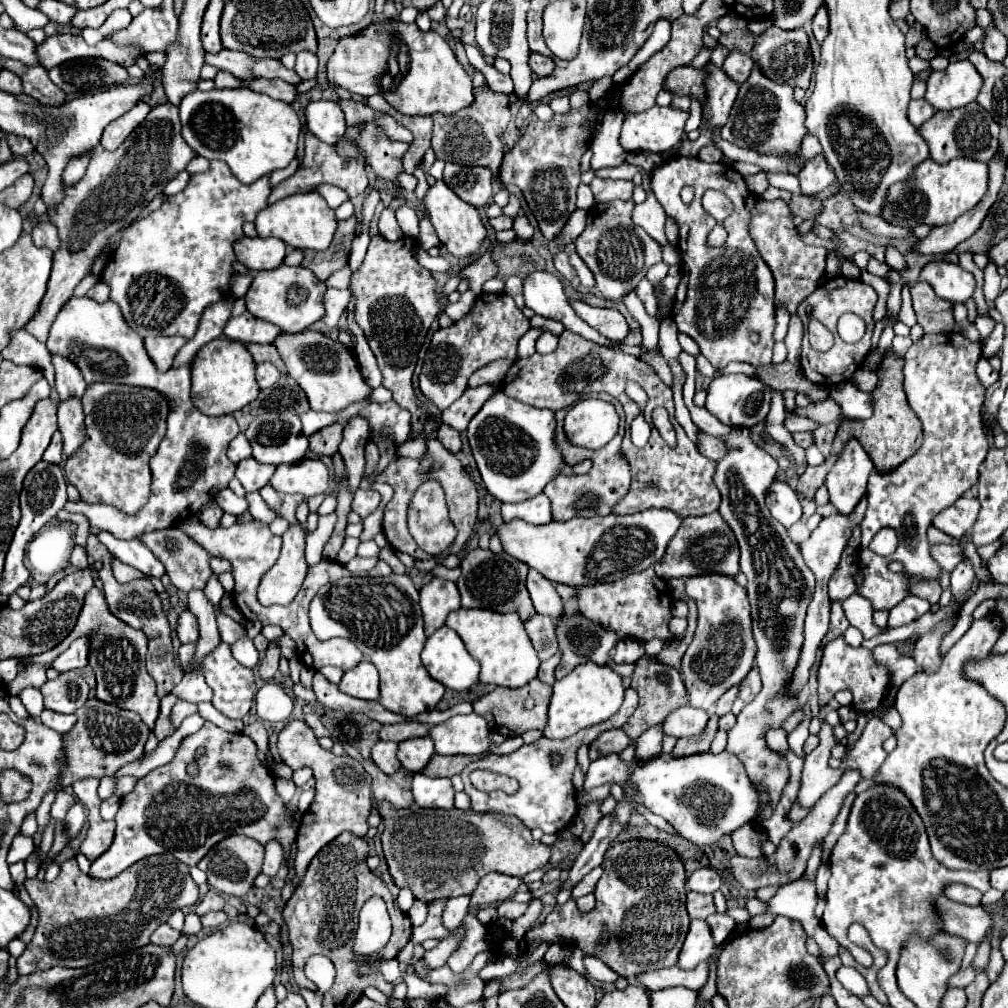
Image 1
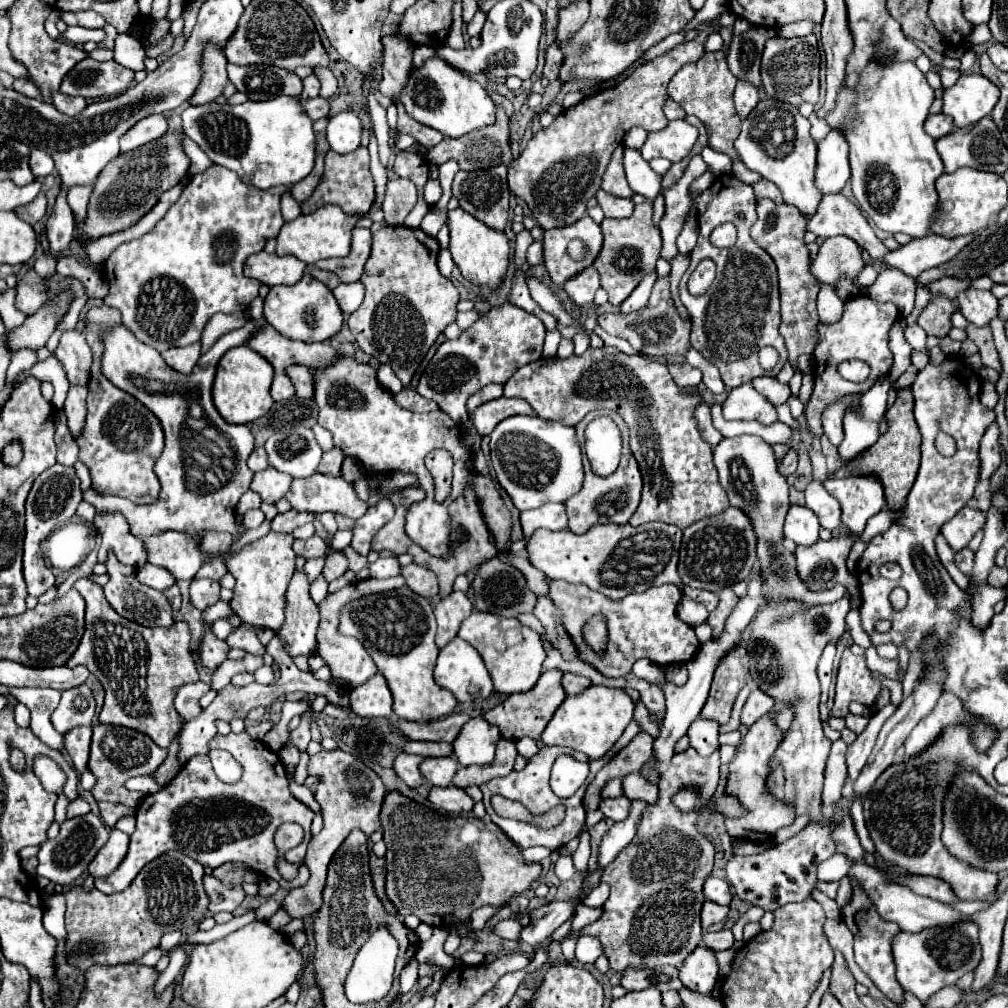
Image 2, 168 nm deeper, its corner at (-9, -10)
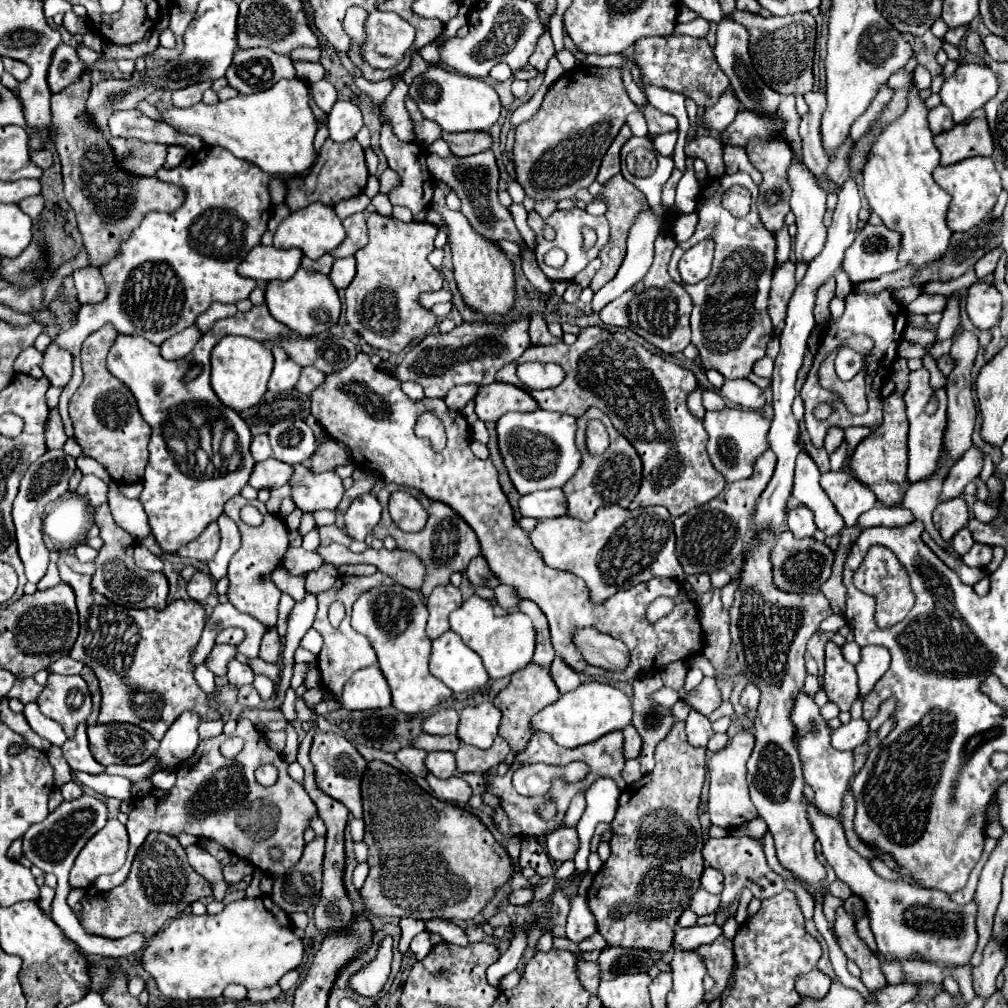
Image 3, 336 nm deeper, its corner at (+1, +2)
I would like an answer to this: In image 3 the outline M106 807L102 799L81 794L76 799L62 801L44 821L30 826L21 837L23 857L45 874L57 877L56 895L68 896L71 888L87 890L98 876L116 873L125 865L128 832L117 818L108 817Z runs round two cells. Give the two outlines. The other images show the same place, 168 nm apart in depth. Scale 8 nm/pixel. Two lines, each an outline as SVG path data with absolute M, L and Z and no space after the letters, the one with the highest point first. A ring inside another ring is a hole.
M81 794L76 799L62 801L44 821L30 826L21 837L23 857L29 859L36 867L40 867L45 874L54 874L57 877L56 895L60 896L62 893L61 896L68 896L71 890L68 884L69 873L74 866L74 860L86 842L107 822L109 817L106 807L107 803L102 799Z
M108 818L103 828L97 831L78 853L76 860L74 860L74 866L69 873L68 884L71 888L87 890L93 886L93 882L98 876L116 873L121 869L127 860L128 850L129 836L126 826L120 823L117 818Z

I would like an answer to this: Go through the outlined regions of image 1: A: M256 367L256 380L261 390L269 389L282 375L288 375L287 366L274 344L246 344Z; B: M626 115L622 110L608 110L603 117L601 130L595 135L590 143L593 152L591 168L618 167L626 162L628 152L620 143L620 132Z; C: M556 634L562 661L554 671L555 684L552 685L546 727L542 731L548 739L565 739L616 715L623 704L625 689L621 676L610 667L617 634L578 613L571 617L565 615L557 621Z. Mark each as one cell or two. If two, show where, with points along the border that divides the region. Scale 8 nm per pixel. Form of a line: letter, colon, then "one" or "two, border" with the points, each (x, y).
A: two, border (257, 364), (265, 361), (270, 362), (282, 374)
B: one
C: two, border (609, 663), (602, 665), (591, 661), (580, 663), (566, 675), (555, 680)

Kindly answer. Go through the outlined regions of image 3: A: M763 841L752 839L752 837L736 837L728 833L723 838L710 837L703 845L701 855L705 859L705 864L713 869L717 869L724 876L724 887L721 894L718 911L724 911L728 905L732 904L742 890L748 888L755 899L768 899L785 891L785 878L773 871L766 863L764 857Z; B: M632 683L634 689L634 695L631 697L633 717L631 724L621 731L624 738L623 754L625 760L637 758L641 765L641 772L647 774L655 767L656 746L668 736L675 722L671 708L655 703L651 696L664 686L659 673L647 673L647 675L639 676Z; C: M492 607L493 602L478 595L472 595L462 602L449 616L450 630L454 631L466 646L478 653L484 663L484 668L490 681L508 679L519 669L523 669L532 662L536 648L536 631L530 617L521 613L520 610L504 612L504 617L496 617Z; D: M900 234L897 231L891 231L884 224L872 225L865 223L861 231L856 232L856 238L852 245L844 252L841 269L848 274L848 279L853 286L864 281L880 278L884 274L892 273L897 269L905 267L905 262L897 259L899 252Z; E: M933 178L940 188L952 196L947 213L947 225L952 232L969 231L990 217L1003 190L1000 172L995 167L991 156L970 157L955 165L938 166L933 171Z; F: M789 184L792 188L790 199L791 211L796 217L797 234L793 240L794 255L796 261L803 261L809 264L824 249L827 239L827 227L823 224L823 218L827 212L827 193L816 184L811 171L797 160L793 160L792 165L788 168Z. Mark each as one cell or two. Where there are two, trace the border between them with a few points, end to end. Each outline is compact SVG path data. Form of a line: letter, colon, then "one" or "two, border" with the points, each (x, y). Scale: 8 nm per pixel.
A: one
B: two, border (630, 724), (634, 727), (641, 740), (641, 748), (637, 758)
C: one
D: one
E: one
F: one

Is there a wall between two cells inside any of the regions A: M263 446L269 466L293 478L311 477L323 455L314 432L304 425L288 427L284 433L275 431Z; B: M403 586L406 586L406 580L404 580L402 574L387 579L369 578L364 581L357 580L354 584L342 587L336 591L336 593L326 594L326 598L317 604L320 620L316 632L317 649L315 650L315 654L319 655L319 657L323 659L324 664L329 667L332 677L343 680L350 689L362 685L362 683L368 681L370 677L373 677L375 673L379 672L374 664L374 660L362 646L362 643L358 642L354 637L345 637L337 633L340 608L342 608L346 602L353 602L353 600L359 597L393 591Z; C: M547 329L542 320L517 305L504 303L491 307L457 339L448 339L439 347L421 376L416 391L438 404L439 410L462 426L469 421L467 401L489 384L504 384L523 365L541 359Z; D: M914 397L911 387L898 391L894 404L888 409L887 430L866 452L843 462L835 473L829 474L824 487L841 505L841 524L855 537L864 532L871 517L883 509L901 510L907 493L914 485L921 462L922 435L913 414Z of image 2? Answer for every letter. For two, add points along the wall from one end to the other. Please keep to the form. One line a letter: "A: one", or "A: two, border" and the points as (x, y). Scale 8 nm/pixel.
A: one
B: one
C: one
D: two, border (828, 477), (840, 477), (852, 473), (860, 475), (873, 472), (881, 483), (886, 508)

